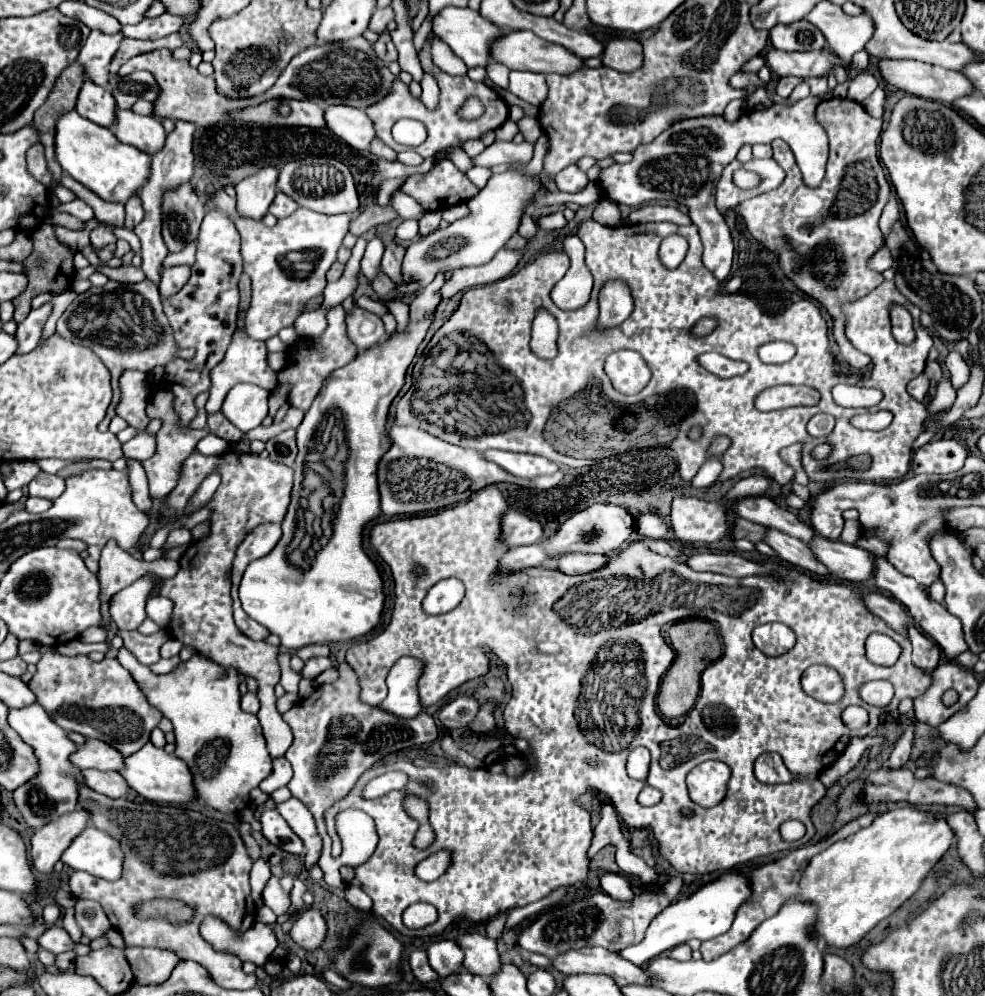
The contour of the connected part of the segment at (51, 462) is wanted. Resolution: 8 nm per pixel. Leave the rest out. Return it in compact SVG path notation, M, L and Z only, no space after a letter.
M42 459L36 461L42 471L48 474L56 474L62 468L74 463L80 462L82 460L59 460L59 459Z

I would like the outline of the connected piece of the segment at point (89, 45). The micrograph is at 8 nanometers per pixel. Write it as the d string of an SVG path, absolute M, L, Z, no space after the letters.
M98 30L90 32L84 48L80 50L78 62L86 68L86 76L92 78L96 84L108 86L108 66L116 50L120 48L122 38L122 32L118 32L118 36L106 36Z

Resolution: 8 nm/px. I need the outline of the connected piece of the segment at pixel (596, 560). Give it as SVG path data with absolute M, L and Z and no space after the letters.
M573 553L563 555L556 566L564 574L588 574L596 568L602 568L606 562L608 562L606 554Z

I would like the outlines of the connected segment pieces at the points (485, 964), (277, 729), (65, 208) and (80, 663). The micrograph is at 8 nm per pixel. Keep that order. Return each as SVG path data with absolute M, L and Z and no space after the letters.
M464 932L456 938L456 944L464 952L462 968L470 974L490 978L500 968L500 956L496 952L496 940L486 938L478 932Z
M230 450L230 452L224 452L220 456L204 456L200 452L192 452L192 456L186 458L186 462L182 464L182 470L180 470L180 478L178 478L178 484L176 488L172 490L172 494L166 498L168 506L182 512L186 508L186 504L190 502L190 496L194 496L194 490L198 490L198 484L210 476L210 472L218 472L222 476L222 482L218 486L218 490L214 492L214 496L210 498L210 502L206 502L204 508L208 508L212 514L208 518L210 522L210 532L198 540L194 540L188 550L184 552L184 556L180 558L180 570L174 578L168 578L168 580L162 580L160 586L156 588L156 594L160 596L166 596L174 602L174 612L172 612L172 618L168 622L168 628L166 632L170 634L170 638L174 640L180 640L184 646L192 646L198 654L202 656L208 656L210 660L222 664L222 666L232 666L236 668L238 672L242 674L250 674L258 680L258 690L256 690L256 696L260 700L260 712L258 712L258 720L262 724L262 730L264 730L264 738L266 738L266 744L270 748L270 756L272 758L278 758L278 756L284 756L286 750L290 748L292 744L292 730L290 726L282 720L282 716L278 714L276 710L276 696L274 696L274 686L278 684L280 680L280 670L278 670L278 648L276 646L270 646L266 642L256 642L256 640L250 640L248 636L244 636L234 620L232 620L232 598L230 598L230 564L234 560L234 552L238 548L238 544L246 538L246 534L254 528L254 522L256 522L256 516L250 516L250 512L254 512L254 506L264 506L262 508L262 520L266 522L282 522L284 516L286 516L286 508L290 504L290 492L292 492L292 478L294 478L294 470L290 466L284 466L284 464L278 464L270 458L262 458L262 456L256 456L256 454L244 454L244 452L238 452L238 450Z
M74 200L74 202L70 202L70 204L62 204L62 206L54 208L54 210L60 210L60 212L68 212L68 214L72 214L72 216L80 218L82 222L86 222L86 220L94 218L94 212L92 212L92 208L90 208L88 204L84 204L82 200Z
M46 652L36 668L28 686L36 694L36 702L46 708L48 716L58 722L60 728L86 738L100 738L124 752L124 756L142 748L150 740L152 728L162 720L162 714L146 700L138 682L116 658L94 662L88 656Z

